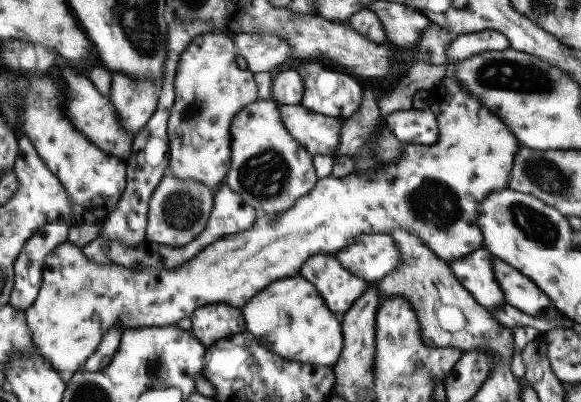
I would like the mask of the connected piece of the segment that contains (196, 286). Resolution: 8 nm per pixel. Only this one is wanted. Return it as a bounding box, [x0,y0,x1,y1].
[23,76,518,382]

